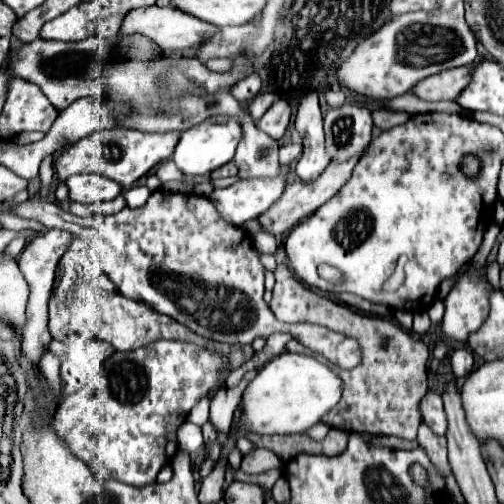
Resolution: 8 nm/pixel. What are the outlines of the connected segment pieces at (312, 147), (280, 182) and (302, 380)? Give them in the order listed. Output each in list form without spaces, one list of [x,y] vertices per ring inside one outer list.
[[[310,91],[302,99],[296,115],[296,129],[304,139],[304,153],[296,163],[296,173],[302,181],[310,181],[316,179],[330,163],[330,157],[326,153],[326,143],[324,143],[322,113],[320,113],[316,91]]]
[[[278,173],[276,177],[260,179],[240,179],[226,189],[214,189],[210,201],[216,205],[218,213],[234,225],[242,225],[250,219],[266,213],[276,199],[282,197],[286,187],[286,177]]]
[[[284,351],[266,363],[258,375],[250,381],[244,391],[244,409],[240,417],[240,425],[232,429],[230,439],[224,447],[224,459],[214,465],[214,471],[206,481],[202,481],[198,501],[200,503],[216,503],[222,495],[226,455],[232,447],[236,447],[236,439],[246,435],[248,431],[266,433],[266,435],[286,435],[286,433],[306,433],[310,427],[322,421],[324,413],[328,413],[342,397],[342,381],[340,375],[310,355],[298,355]]]

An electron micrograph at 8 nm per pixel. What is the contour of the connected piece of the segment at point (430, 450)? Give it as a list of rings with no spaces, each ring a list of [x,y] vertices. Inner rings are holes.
[[[422,423],[420,429],[418,429],[418,443],[428,453],[428,457],[432,459],[432,463],[442,471],[442,476],[444,476],[446,481],[446,488],[452,493],[454,500],[464,503],[462,493],[448,462],[446,437],[440,437],[440,435],[428,431],[428,425]]]

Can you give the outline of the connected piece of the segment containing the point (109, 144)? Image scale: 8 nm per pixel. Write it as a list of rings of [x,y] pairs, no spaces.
[[[104,129],[80,139],[78,143],[72,143],[60,155],[56,155],[56,173],[60,181],[66,181],[70,175],[78,175],[78,173],[98,173],[128,189],[142,175],[146,175],[154,165],[170,159],[176,143],[178,143],[176,131],[140,133],[140,131],[126,131],[126,129]]]

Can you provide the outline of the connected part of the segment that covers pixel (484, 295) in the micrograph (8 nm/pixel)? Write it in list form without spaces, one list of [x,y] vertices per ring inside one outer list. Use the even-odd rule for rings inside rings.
[[[468,273],[444,299],[446,313],[442,319],[442,335],[448,341],[466,341],[470,333],[480,329],[488,317],[490,283],[478,273]]]

